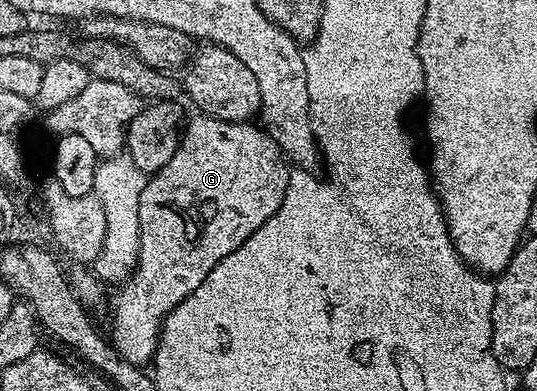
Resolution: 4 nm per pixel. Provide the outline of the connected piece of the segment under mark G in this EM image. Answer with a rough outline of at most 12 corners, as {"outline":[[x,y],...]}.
{"outline":[[196,115],[141,190],[109,343],[154,361],[163,319],[285,198],[255,122]]}

